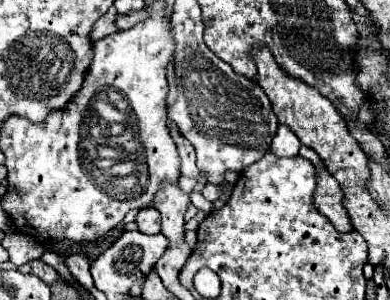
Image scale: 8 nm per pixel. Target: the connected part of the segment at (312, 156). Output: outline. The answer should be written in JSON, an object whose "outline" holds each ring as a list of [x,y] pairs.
{"outline":[[[301,147],[299,155],[309,159],[313,167],[317,169],[317,187],[313,193],[313,207],[323,217],[327,217],[335,229],[345,231],[345,233],[351,231],[351,221],[347,221],[347,213],[343,213],[343,205],[341,205],[343,191],[339,189],[339,185],[335,185],[335,179],[327,173],[327,169],[323,169],[319,155],[307,147]]]}

